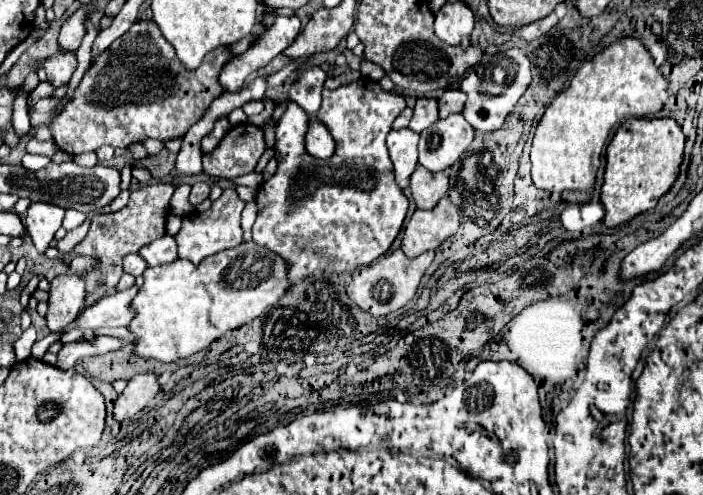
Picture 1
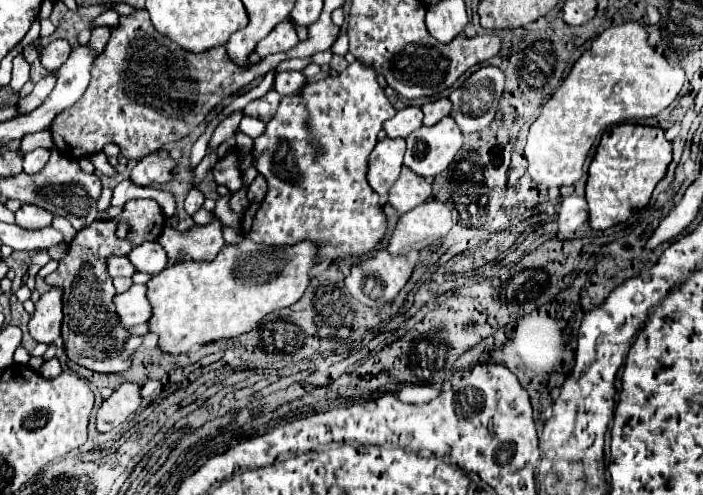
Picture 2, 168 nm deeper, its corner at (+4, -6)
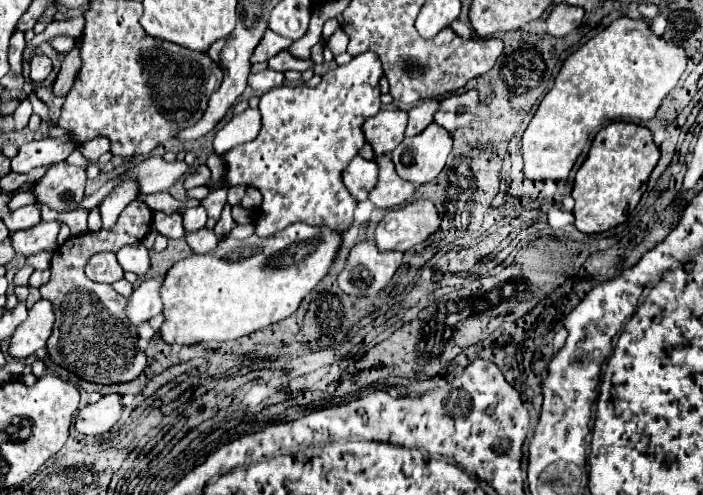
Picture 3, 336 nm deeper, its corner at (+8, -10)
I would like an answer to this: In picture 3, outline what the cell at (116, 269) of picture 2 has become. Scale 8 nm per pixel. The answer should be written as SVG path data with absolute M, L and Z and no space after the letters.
M114 253L92 255L92 259L88 259L84 271L86 271L88 279L98 281L98 283L114 283L114 281L124 279L124 271L122 271L120 263L116 261Z

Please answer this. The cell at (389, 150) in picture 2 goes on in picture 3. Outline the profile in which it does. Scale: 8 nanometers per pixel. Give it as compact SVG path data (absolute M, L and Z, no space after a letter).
M360 155L352 159L352 163L344 169L344 187L350 191L350 195L358 201L366 199L370 189L376 185L378 179L378 165L376 161L366 161Z

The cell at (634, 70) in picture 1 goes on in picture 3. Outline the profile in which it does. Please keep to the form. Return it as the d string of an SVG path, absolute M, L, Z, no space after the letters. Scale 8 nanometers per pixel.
M620 17L612 21L604 31L592 37L586 45L570 53L554 81L554 87L540 103L528 129L522 135L524 173L528 179L566 179L572 171L578 155L582 153L588 135L612 121L648 121L656 115L662 99L676 87L680 75L686 69L686 51L678 43L666 41L650 29L642 19Z

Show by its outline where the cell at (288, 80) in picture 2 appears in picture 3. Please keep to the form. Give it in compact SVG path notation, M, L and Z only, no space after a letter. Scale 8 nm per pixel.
M272 69L248 75L248 85L258 93L266 93L274 87L280 87L282 83L284 83L284 75L278 73L278 71L272 71Z

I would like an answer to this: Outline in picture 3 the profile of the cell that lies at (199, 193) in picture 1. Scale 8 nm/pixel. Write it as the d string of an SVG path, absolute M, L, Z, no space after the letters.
M158 211L154 215L154 225L152 225L160 235L168 237L168 239L180 239L184 237L184 227L182 227L182 217L178 213L166 215L162 211Z

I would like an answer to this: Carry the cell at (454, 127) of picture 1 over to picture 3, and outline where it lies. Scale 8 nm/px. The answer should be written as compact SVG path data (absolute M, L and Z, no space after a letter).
M430 123L420 135L406 137L394 151L392 161L396 173L416 185L430 183L444 169L448 153L452 151L452 137L444 127Z

